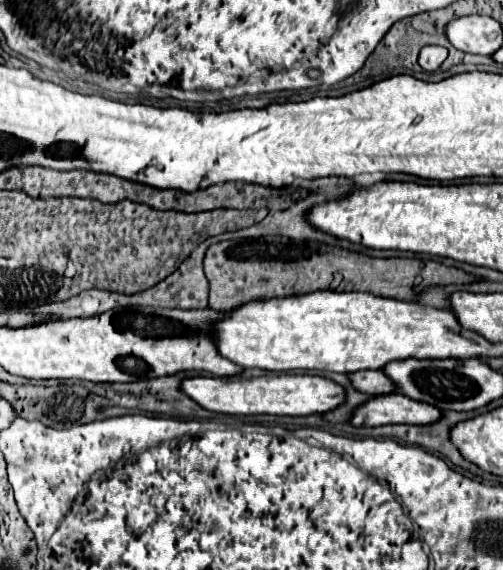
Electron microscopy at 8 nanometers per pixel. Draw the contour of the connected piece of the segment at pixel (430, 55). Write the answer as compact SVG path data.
M426 45L422 51L420 51L420 67L426 69L426 71L436 71L444 59L448 57L448 49L446 47L440 47L440 45Z

